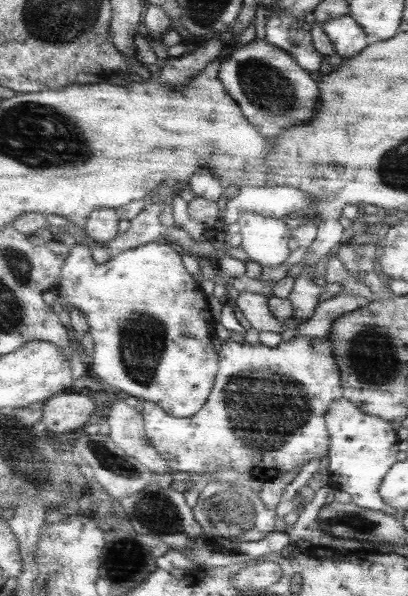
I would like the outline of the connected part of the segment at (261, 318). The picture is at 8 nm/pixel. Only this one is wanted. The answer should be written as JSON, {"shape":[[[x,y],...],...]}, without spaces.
{"shape":[[[241,293],[234,300],[234,305],[241,310],[251,327],[258,332],[276,332],[280,334],[288,328],[289,324],[278,324],[268,313],[267,297],[265,295]]]}

